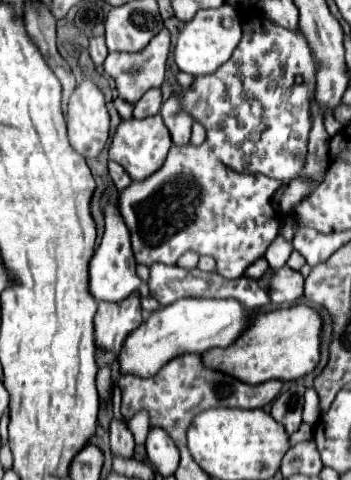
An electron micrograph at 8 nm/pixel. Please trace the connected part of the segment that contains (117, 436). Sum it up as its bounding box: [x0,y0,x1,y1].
[110,420,134,458]

